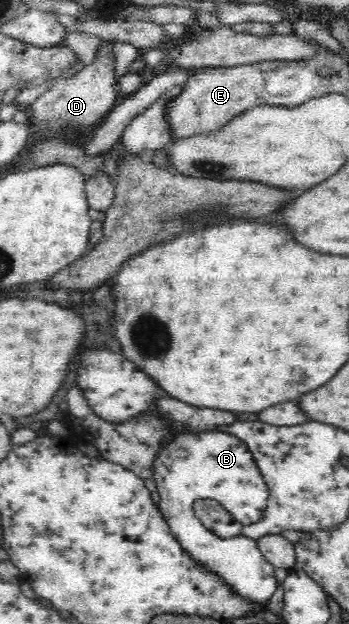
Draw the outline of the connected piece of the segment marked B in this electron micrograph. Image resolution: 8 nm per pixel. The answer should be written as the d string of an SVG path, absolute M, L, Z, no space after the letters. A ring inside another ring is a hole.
M172 431L162 439L160 446L162 449L158 451L152 473L160 496L158 507L168 522L172 535L178 540L182 549L191 555L197 565L205 567L207 571L217 573L224 580L224 584L228 585L230 590L234 590L234 594L238 594L240 598L244 598L248 602L262 603L262 606L266 606L278 589L278 581L274 576L275 567L263 556L257 540L244 536L222 539L204 527L204 524L196 517L193 508L194 502L198 499L210 498L220 502L233 515L235 521L243 524L260 521L267 506L269 489L252 453L238 437L234 437L230 433L210 433L210 431L208 433L204 431ZM180 447L190 451L190 455L186 459L174 459L170 455L172 451L176 451Z

